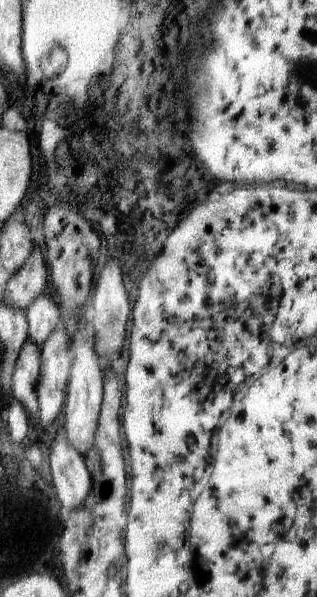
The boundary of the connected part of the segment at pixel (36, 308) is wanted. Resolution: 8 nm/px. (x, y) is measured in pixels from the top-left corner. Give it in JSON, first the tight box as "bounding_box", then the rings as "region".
{"bounding_box":[26,287,60,346],"region":[[[47,287],[26,308],[29,338],[39,346],[60,324],[60,306],[52,299],[53,291]]]}

